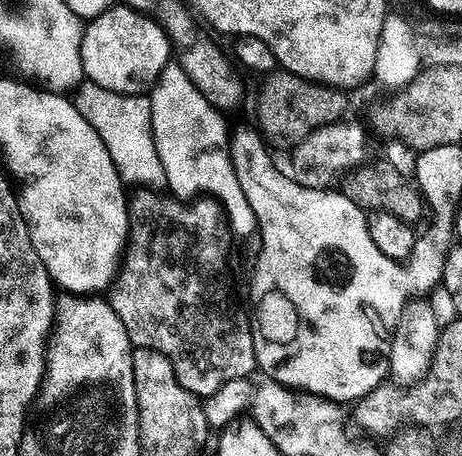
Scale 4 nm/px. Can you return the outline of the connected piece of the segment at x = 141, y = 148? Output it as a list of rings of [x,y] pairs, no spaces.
[[[84,80],[74,90],[73,100],[75,109],[85,115],[89,127],[101,135],[101,143],[105,143],[105,151],[109,151],[109,159],[113,159],[124,183],[137,181],[135,183],[143,187],[164,184],[165,171],[161,167],[161,159],[157,159],[157,147],[153,143],[150,96],[109,91],[105,87],[97,87],[97,83]]]

